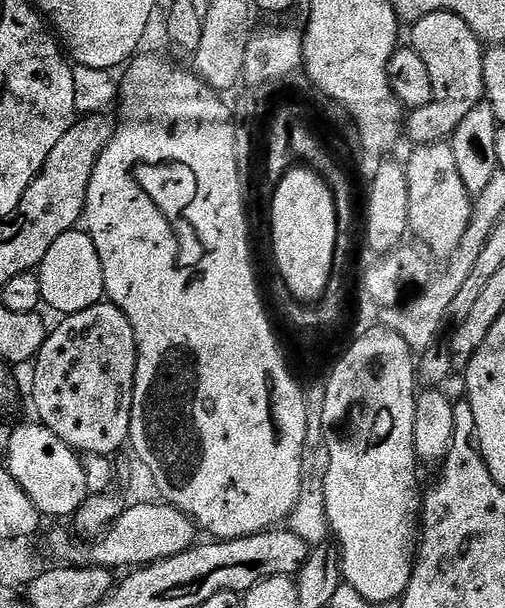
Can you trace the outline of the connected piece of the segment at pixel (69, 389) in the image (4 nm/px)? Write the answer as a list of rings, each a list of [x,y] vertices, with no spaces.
[[[101,301],[97,305],[90,306],[86,310],[76,312],[72,315],[63,316],[60,323],[47,334],[43,345],[38,350],[34,358],[34,377],[32,379],[32,401],[38,413],[37,418],[44,426],[51,429],[55,435],[68,447],[81,454],[98,453],[99,455],[113,456],[123,444],[129,442],[129,427],[132,424],[133,411],[133,387],[134,377],[137,371],[137,343],[134,337],[133,326],[130,325],[129,318],[110,301]]]

